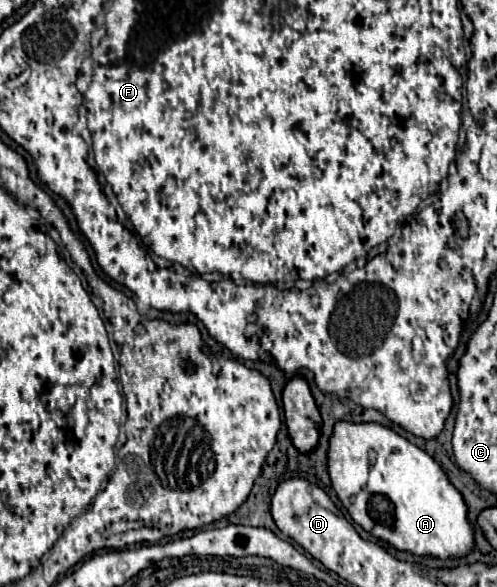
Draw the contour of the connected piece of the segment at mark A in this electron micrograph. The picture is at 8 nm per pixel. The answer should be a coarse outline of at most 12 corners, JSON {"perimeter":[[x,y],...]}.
{"perimeter":[[335,422],[351,518],[417,556],[471,550],[467,506],[425,450]]}

